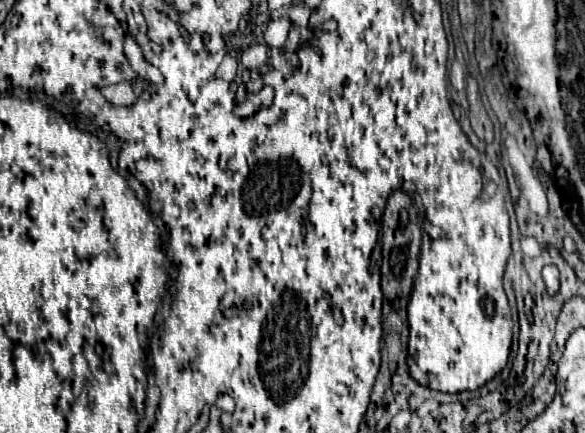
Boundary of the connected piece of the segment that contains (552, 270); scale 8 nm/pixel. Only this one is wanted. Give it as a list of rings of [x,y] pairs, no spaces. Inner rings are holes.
[[[547,264],[547,266],[543,268],[543,281],[548,295],[555,295],[560,287],[559,270],[557,270],[557,266]]]

